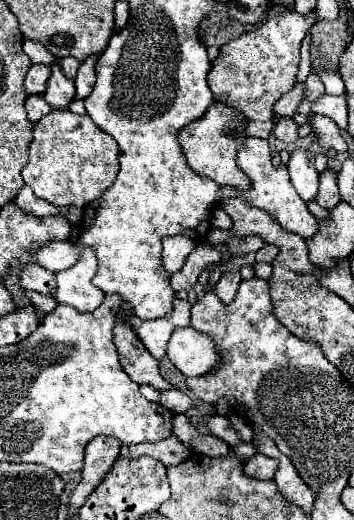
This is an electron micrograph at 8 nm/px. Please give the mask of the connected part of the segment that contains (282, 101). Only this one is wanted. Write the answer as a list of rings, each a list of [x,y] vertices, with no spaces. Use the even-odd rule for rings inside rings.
[[[296,83],[292,91],[288,91],[286,95],[282,95],[282,97],[276,101],[276,105],[274,105],[274,113],[276,113],[278,117],[292,117],[294,111],[296,111],[296,107],[300,105],[302,93],[304,93],[302,83]]]

